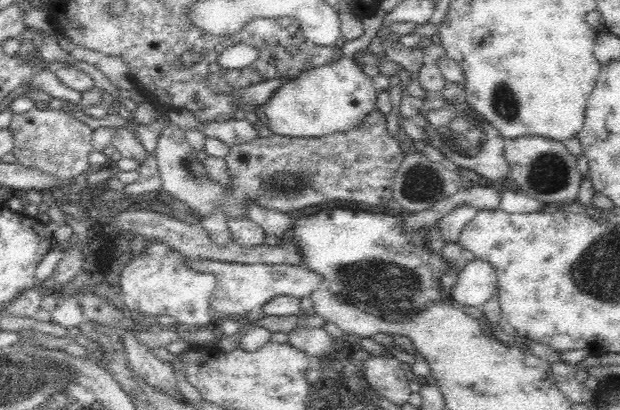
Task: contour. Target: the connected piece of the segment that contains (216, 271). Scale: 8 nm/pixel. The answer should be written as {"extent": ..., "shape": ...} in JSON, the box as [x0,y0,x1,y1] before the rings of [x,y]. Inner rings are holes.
{"extent":[186,259,322,318],"shape":[[[186,259],[186,264],[199,273],[213,274],[216,277],[215,289],[210,297],[210,309],[223,318],[232,315],[245,316],[251,311],[260,312],[267,301],[274,297],[289,295],[301,300],[315,290],[322,289],[322,277],[303,265],[256,263],[245,265],[225,261]]]}

